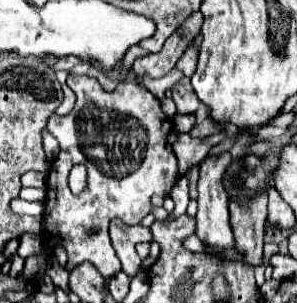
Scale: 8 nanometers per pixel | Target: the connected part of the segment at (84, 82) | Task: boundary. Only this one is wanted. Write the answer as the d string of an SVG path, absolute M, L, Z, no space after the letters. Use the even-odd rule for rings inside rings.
M71 75L67 85L77 95L77 103L69 115L53 115L49 117L47 131L59 141L59 155L53 161L49 175L47 175L47 203L45 203L45 235L49 241L45 245L55 247L57 241L65 247L69 261L67 269L79 265L83 261L91 261L103 277L113 277L121 271L121 263L115 255L115 249L109 241L109 221L119 217L127 225L137 225L149 211L151 211L151 197L153 195L167 195L179 179L177 157L165 149L167 135L171 133L171 121L161 111L161 103L155 95L151 95L143 85L135 83L121 83L115 91L105 91L101 83L93 77L85 75ZM83 163L87 167L87 191L73 195L67 185L67 177L73 165Z

